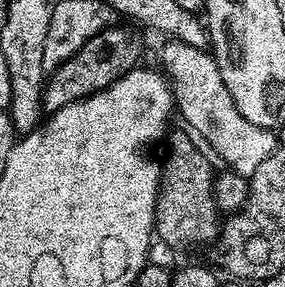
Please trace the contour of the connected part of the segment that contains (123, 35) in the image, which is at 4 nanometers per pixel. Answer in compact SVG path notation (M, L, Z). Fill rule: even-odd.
M136 27L104 28L92 33L85 39L83 46L79 46L79 50L71 58L67 58L67 62L60 64L54 72L48 73L41 104L46 113L58 112L64 104L108 88L124 72L129 72L142 63L141 36L136 32Z

